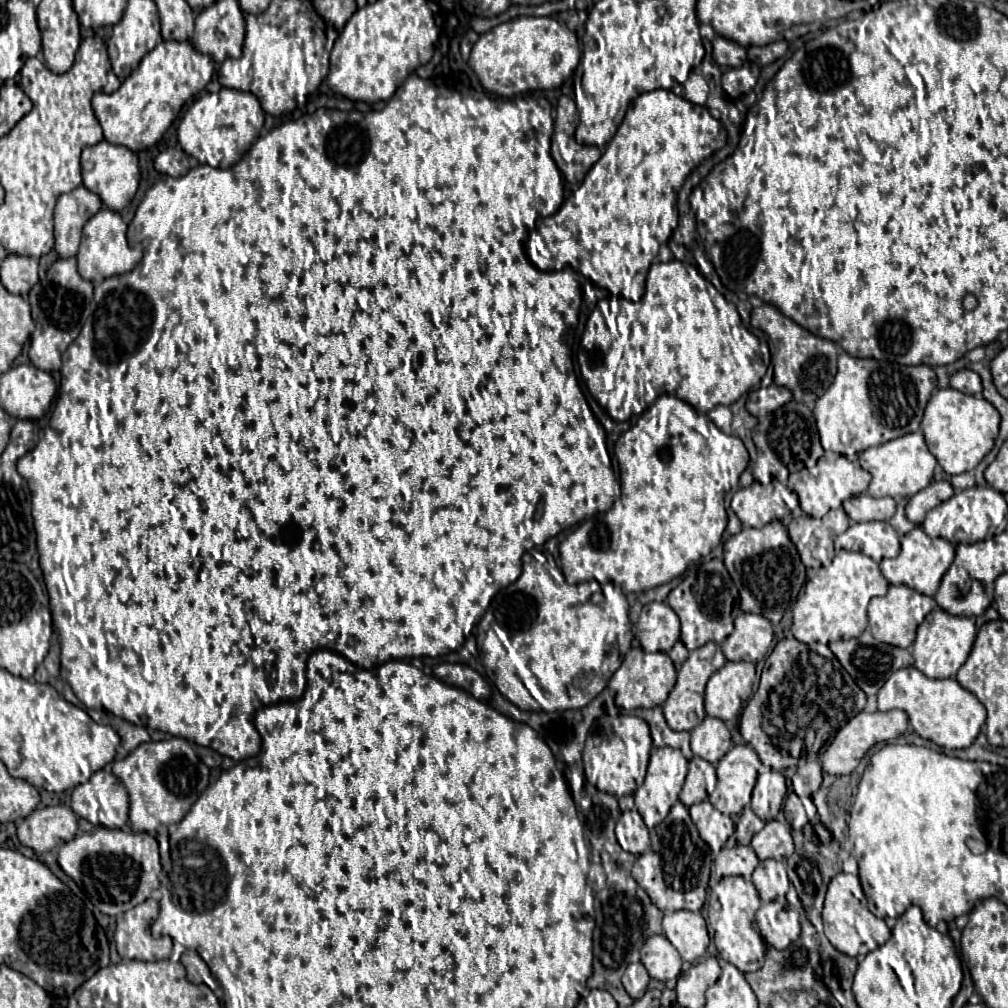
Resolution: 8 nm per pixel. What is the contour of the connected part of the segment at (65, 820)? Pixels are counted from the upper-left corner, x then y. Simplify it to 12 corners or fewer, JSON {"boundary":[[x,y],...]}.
{"boundary":[[40,806],[18,822],[18,840],[48,852],[74,838],[68,806]]}

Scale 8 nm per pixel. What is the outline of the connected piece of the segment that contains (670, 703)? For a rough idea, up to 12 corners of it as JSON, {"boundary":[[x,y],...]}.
{"boundary":[[714,642],[692,650],[664,702],[672,730],[706,716],[704,690],[726,656]]}

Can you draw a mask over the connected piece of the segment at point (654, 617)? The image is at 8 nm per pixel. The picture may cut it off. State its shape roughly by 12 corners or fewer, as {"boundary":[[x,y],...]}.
{"boundary":[[666,602],[642,608],[636,638],[646,652],[670,652],[680,621]]}

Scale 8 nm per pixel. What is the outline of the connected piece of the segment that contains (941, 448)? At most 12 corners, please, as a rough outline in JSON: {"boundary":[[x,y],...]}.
{"boundary":[[934,390],[930,452],[962,474],[992,450],[1000,414],[982,396]]}

